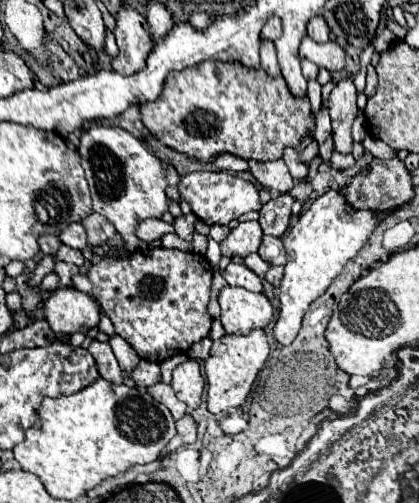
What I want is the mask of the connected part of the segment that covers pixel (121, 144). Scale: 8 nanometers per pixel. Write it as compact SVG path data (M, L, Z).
M94 124L82 132L78 152L90 184L94 212L106 216L114 224L116 232L126 240L126 250L146 250L148 244L136 238L136 226L146 218L162 218L170 204L164 192L168 180L162 162L130 132L106 124Z

